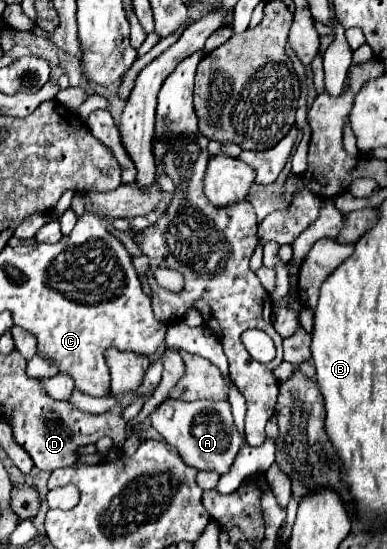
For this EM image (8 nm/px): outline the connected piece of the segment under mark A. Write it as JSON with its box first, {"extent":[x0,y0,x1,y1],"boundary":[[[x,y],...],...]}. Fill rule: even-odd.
{"extent":[151,400,243,474],"boundary":[[[167,400],[151,414],[151,426],[159,430],[167,444],[179,450],[181,458],[199,470],[215,470],[219,474],[229,472],[239,446],[243,444],[231,416],[229,402],[181,402],[181,400]]]}

